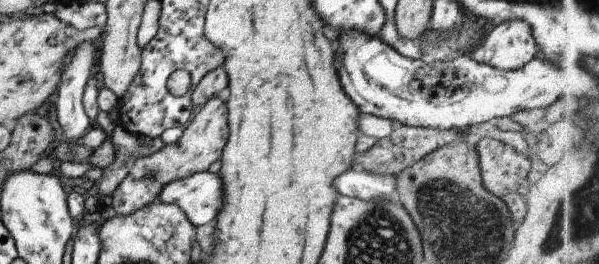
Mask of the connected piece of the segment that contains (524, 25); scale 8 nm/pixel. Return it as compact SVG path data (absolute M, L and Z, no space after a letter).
M515 18L497 24L485 41L479 59L496 68L513 71L540 56L532 29L525 20Z

